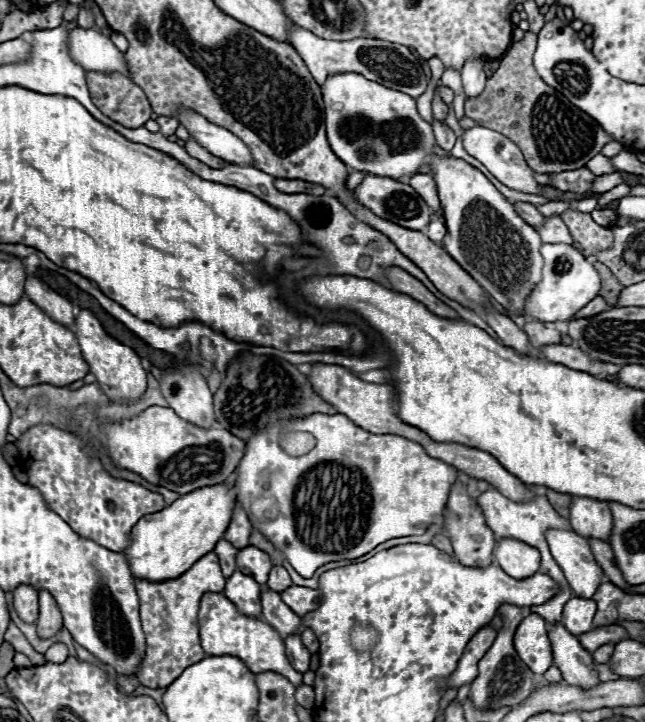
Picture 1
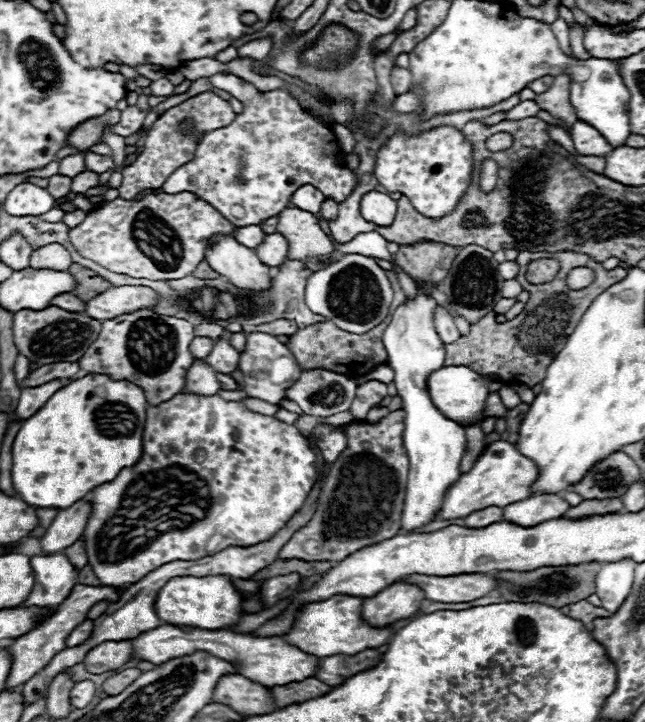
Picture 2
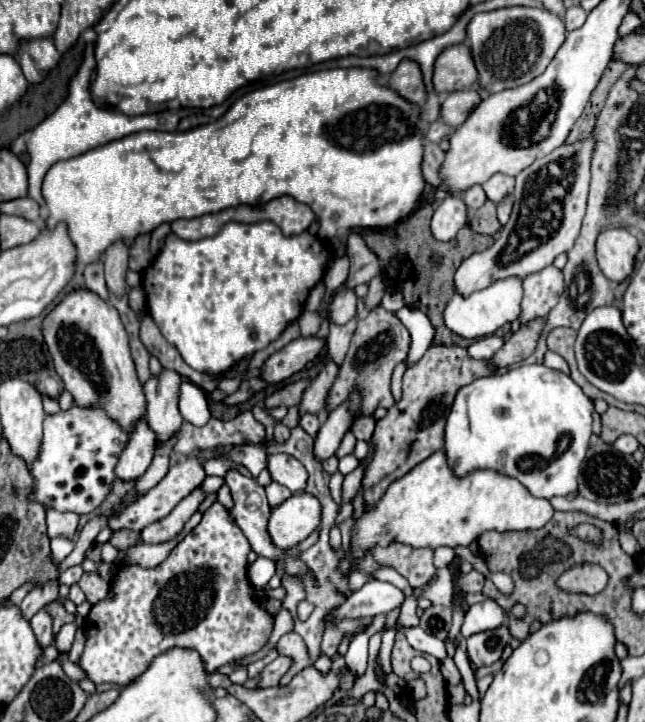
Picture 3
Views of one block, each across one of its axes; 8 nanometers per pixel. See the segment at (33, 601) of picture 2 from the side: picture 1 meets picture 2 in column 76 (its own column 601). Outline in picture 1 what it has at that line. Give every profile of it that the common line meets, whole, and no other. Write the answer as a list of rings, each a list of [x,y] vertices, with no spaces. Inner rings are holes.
[[[546,530],[544,536],[574,594],[578,598],[592,598],[600,586],[602,570],[596,564],[586,538],[574,530]]]

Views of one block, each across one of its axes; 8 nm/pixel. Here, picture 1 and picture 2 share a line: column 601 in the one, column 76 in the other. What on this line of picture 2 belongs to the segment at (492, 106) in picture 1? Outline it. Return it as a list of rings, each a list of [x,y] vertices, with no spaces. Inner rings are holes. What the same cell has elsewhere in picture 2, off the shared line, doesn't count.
[[[112,108],[108,112],[104,112],[102,116],[96,116],[92,120],[86,120],[84,124],[78,124],[70,134],[68,134],[68,140],[66,140],[66,146],[72,146],[74,150],[78,152],[88,152],[92,146],[100,144],[102,140],[102,134],[104,134],[104,128],[110,126],[114,128],[118,122],[120,122],[120,110]]]

